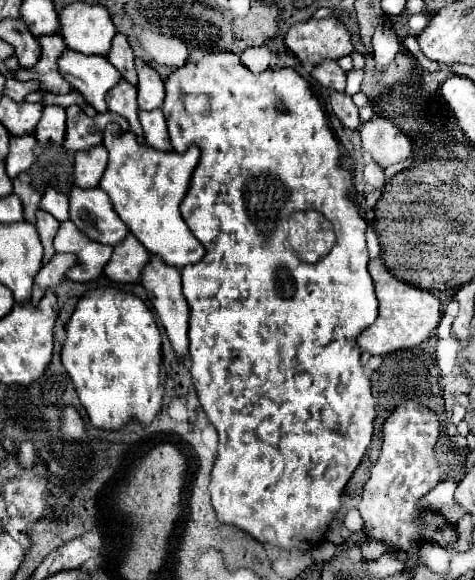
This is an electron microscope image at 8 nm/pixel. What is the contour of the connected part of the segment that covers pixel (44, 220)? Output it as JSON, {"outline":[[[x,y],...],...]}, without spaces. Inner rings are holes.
{"outline":[[[39,209],[35,215],[37,215],[37,223],[35,223],[35,227],[37,227],[37,231],[39,231],[39,239],[41,239],[43,247],[45,247],[43,263],[49,263],[49,259],[55,255],[55,249],[53,249],[53,237],[55,237],[55,233],[57,233],[59,221],[57,221],[53,215],[49,215],[47,211],[41,211],[41,209]]]}

